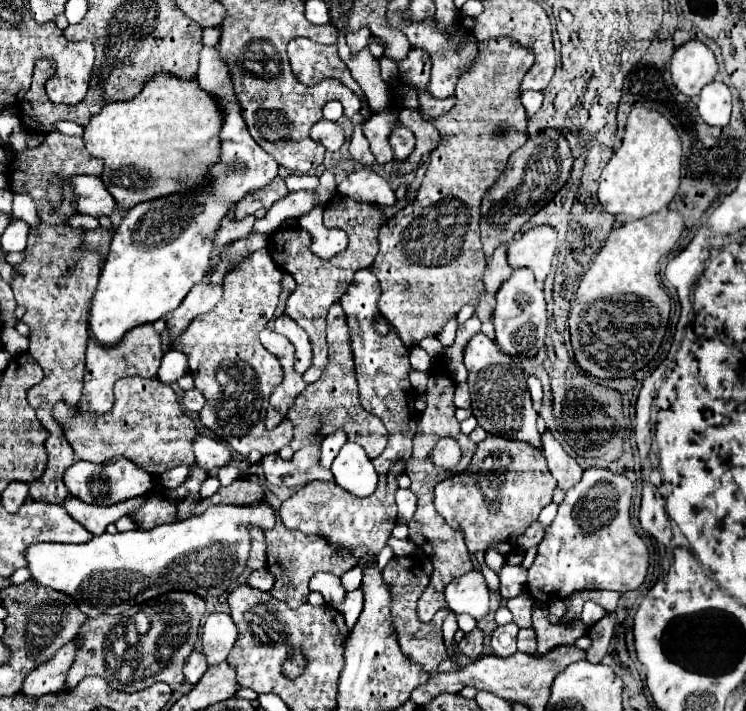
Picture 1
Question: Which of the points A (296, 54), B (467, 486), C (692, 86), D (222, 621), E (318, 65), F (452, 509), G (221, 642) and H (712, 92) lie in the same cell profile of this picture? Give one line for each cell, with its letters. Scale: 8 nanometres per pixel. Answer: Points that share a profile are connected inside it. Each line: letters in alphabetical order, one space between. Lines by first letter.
A E
B F
C
D G
H

